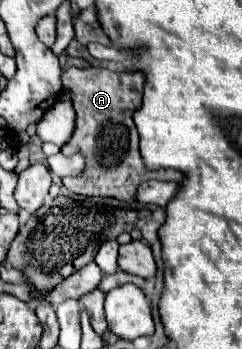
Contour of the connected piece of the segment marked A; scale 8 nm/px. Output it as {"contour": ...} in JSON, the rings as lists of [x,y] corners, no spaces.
{"contour":[[[70,67],[62,73],[62,85],[72,95],[76,109],[76,129],[72,139],[62,147],[62,153],[82,153],[86,159],[86,169],[82,177],[62,177],[62,185],[84,197],[114,197],[118,201],[134,201],[140,183],[150,179],[162,181],[182,181],[182,173],[174,169],[150,171],[144,167],[138,151],[138,133],[132,121],[132,109],[142,103],[142,73],[114,73],[110,69]]]}

